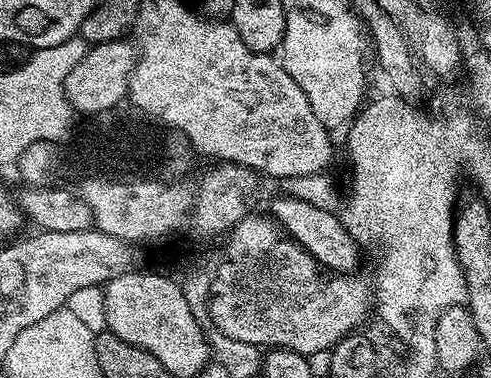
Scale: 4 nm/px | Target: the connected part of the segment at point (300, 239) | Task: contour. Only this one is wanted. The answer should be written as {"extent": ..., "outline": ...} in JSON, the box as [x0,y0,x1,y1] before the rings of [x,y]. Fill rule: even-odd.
{"extent":[270,195,361,274],"outline":[[[290,195],[282,196],[275,197],[271,201],[270,216],[277,222],[279,229],[301,246],[324,270],[332,274],[355,273],[358,270],[361,247],[339,222],[338,212],[313,207],[313,203],[305,203]]]}

